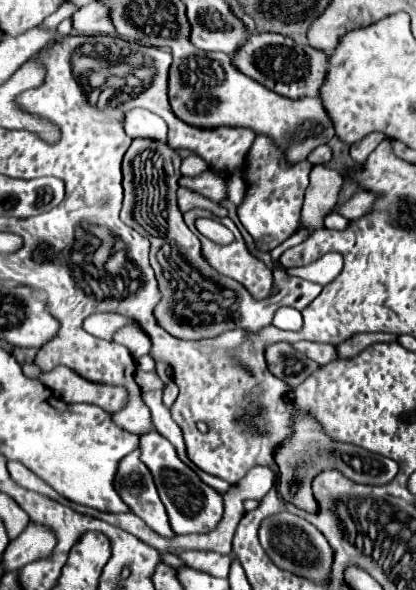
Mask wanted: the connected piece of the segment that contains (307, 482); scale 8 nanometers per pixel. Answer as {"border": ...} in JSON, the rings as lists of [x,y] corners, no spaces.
{"border":[[[299,411],[299,419],[293,421],[295,429],[291,433],[291,439],[287,439],[275,453],[275,461],[279,465],[279,475],[277,475],[277,491],[283,499],[291,501],[293,505],[305,509],[305,511],[317,511],[317,501],[311,493],[311,481],[315,475],[327,469],[337,469],[345,477],[349,477],[355,483],[367,483],[367,485],[385,485],[397,475],[397,463],[375,455],[363,447],[335,441],[331,439],[315,419],[305,415],[305,411]]]}

